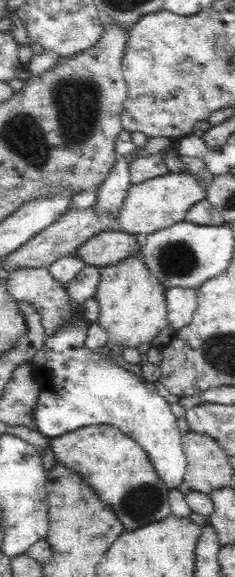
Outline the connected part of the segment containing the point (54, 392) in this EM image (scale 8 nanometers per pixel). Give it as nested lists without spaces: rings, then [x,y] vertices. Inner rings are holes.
[[[71,319],[70,324],[44,341],[44,347],[32,360],[40,385],[34,409],[36,429],[48,438],[101,424],[109,424],[126,433],[146,451],[163,486],[170,491],[171,513],[178,518],[189,518],[192,511],[186,496],[177,490],[184,482],[187,460],[170,403],[159,396],[154,385],[145,382],[142,376],[121,369],[107,357],[102,359],[99,349],[88,349],[86,333],[82,319]]]

